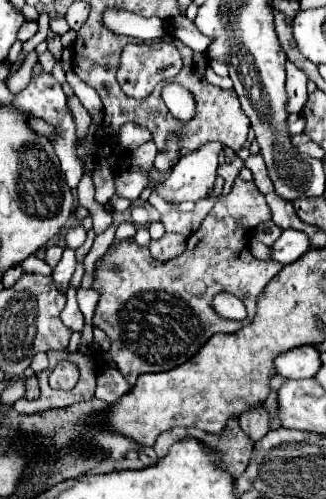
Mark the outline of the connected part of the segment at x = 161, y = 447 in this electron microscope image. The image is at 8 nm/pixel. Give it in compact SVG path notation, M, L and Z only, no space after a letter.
M161 433L161 435L157 437L155 445L153 445L153 451L157 453L157 457L163 457L163 455L169 451L171 443L175 443L177 439L181 439L181 435L167 435L167 433Z

